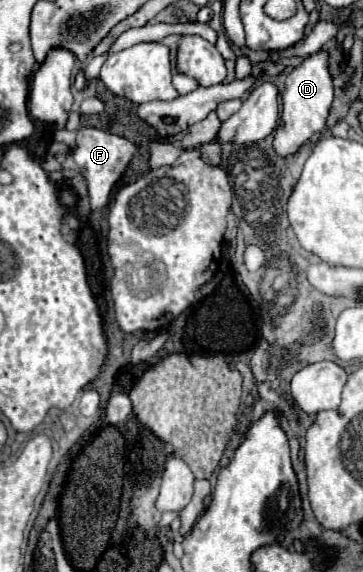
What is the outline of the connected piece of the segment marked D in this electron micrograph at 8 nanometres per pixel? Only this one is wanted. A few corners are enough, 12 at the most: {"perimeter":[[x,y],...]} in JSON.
{"perimeter":[[329,56],[287,76],[273,150],[295,154],[325,128],[333,102]]}

